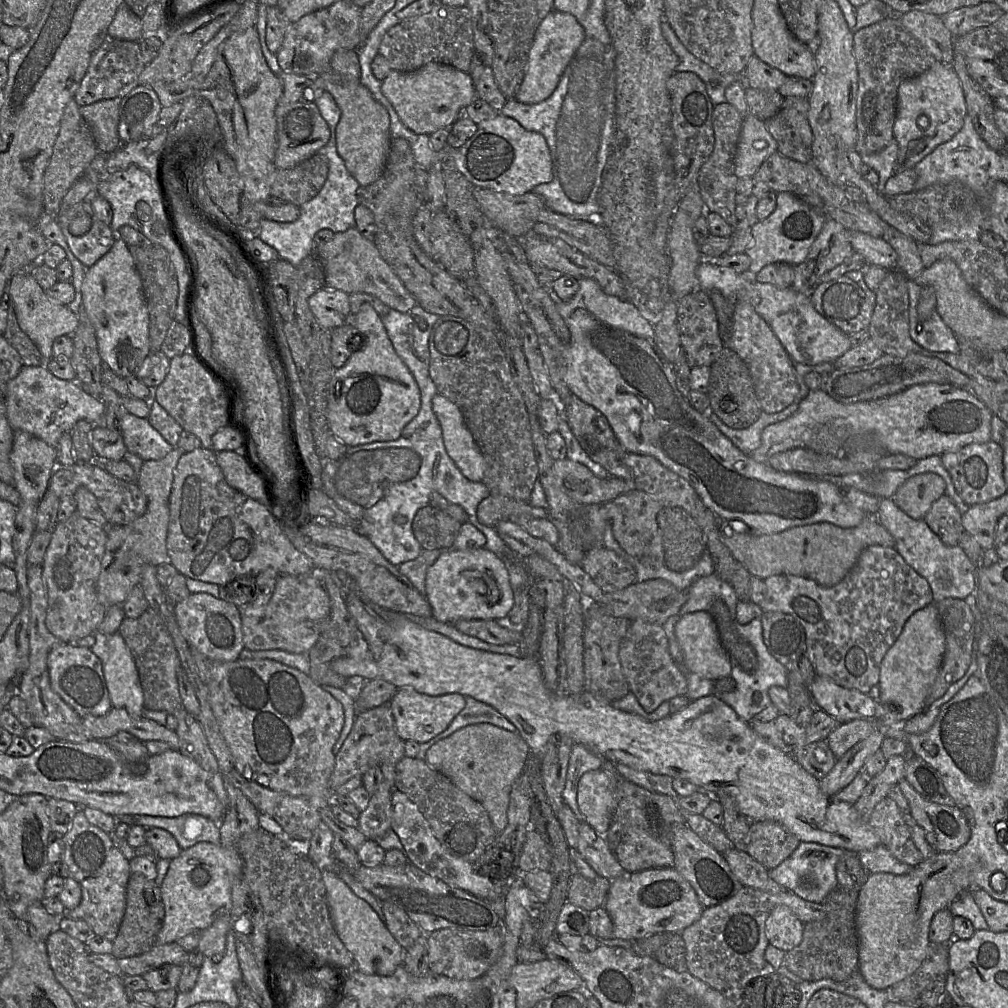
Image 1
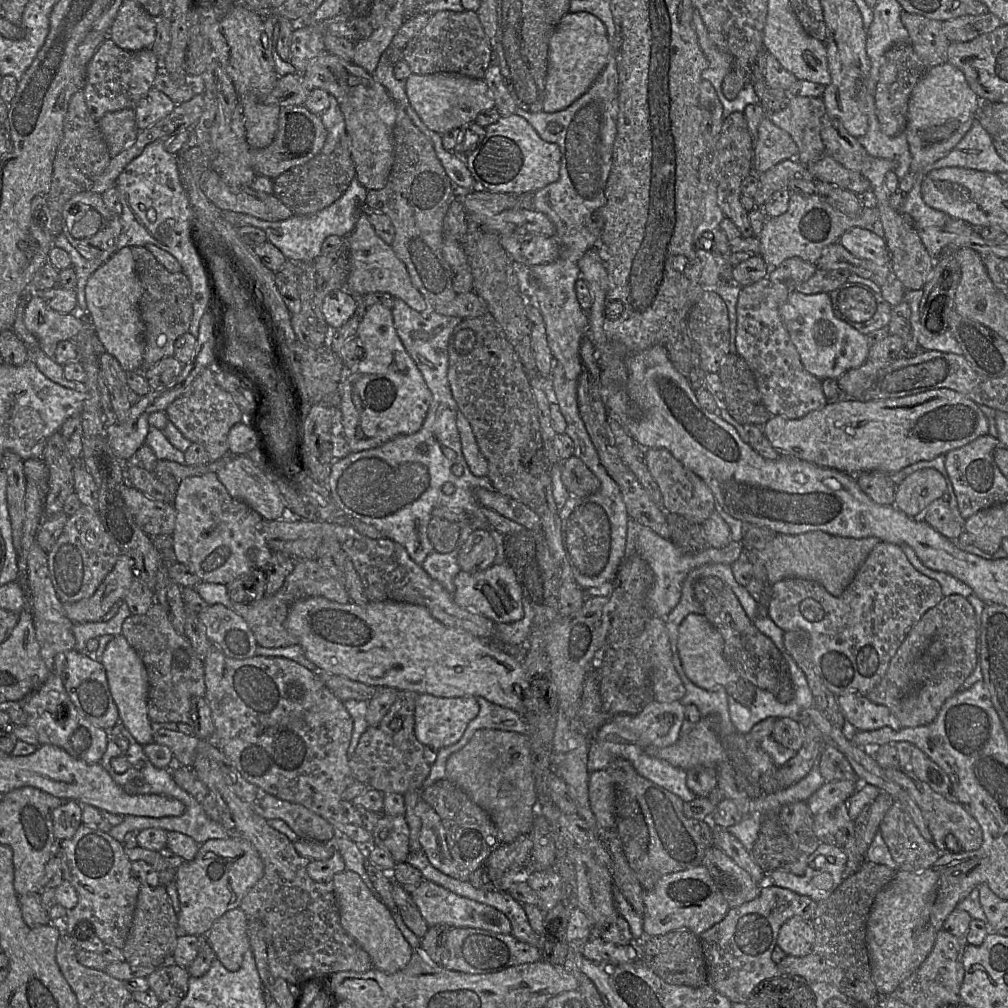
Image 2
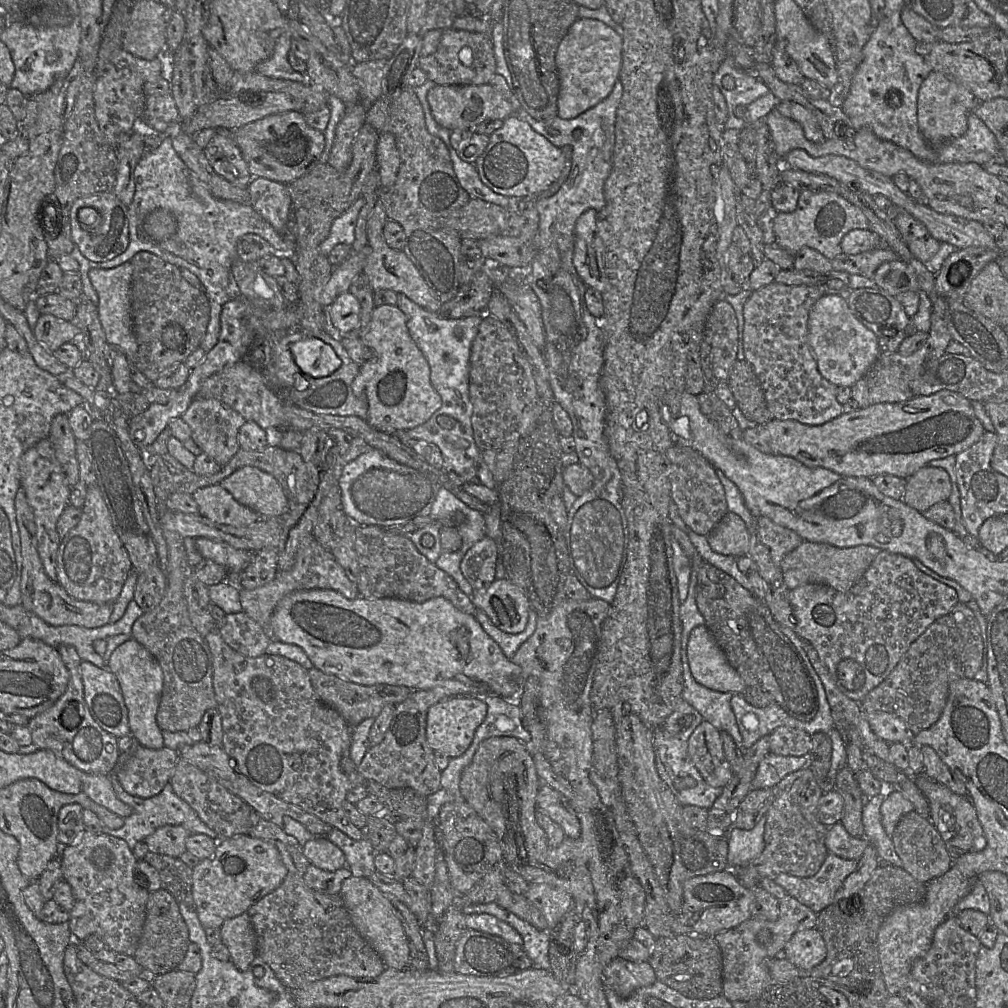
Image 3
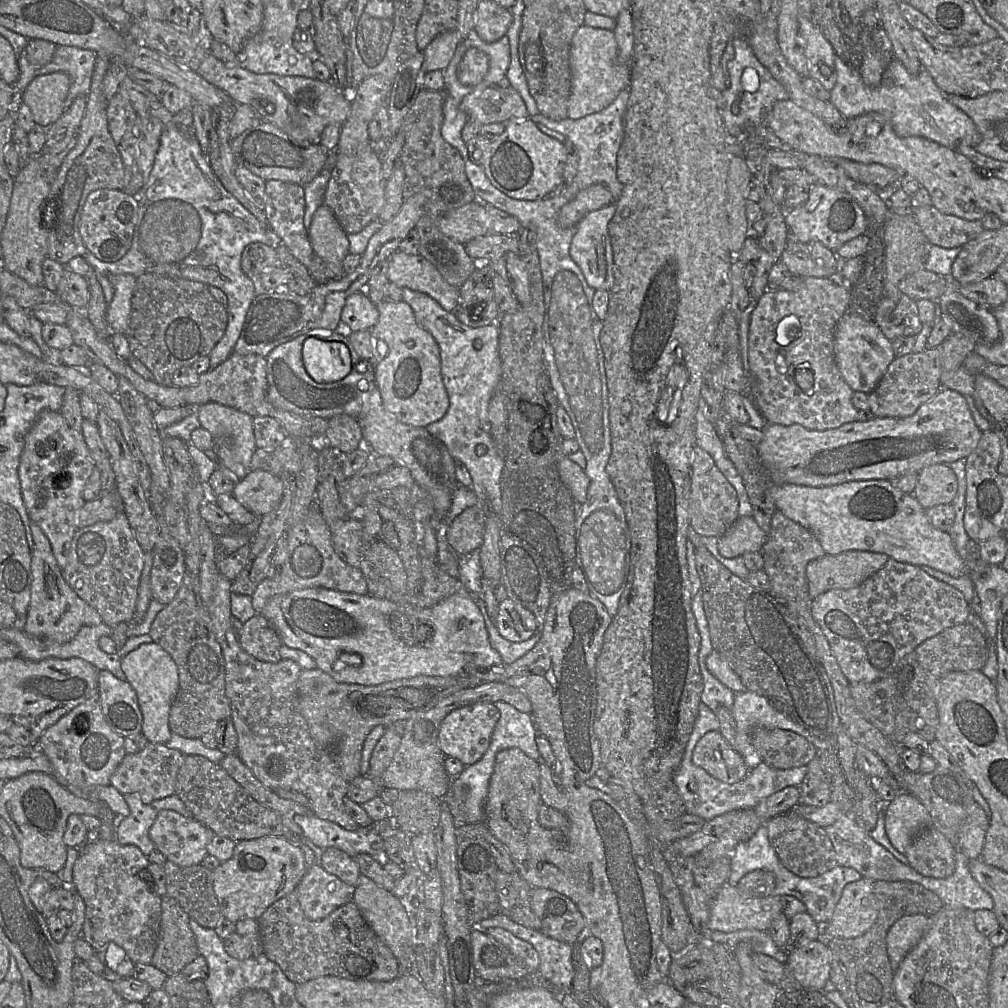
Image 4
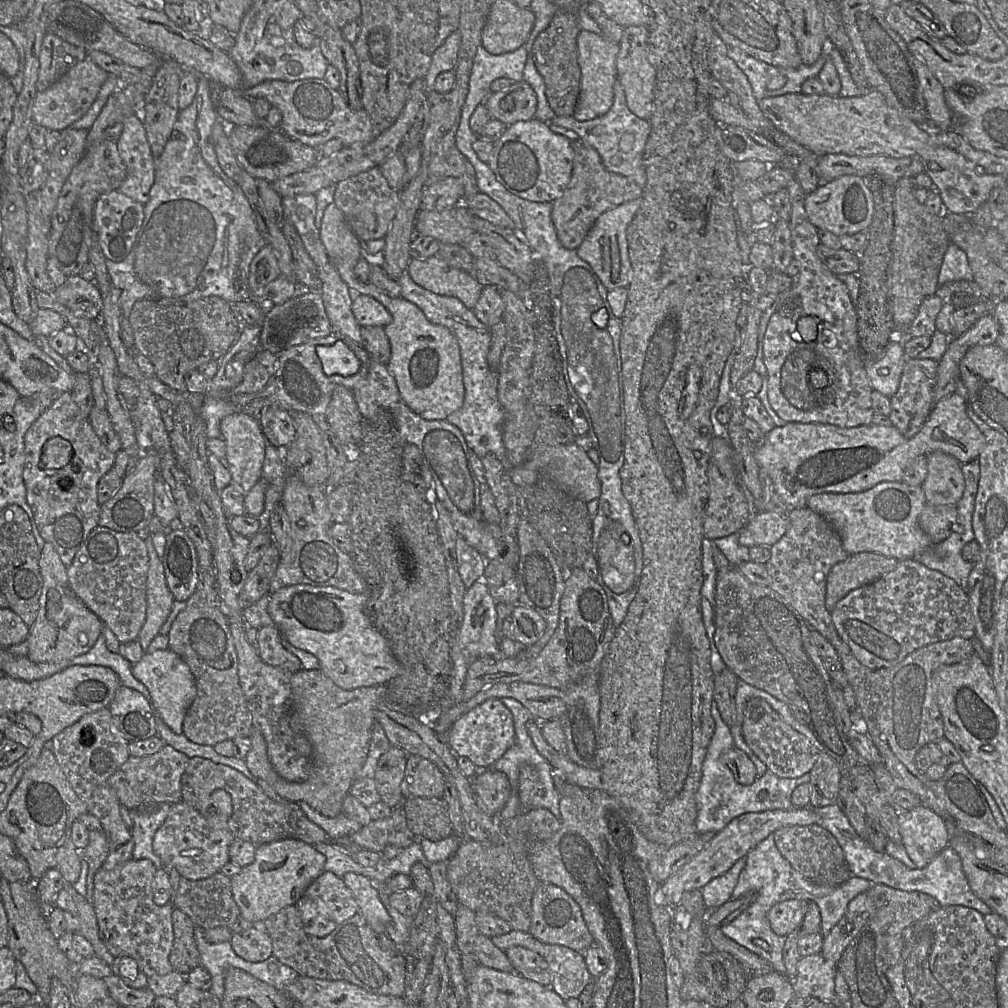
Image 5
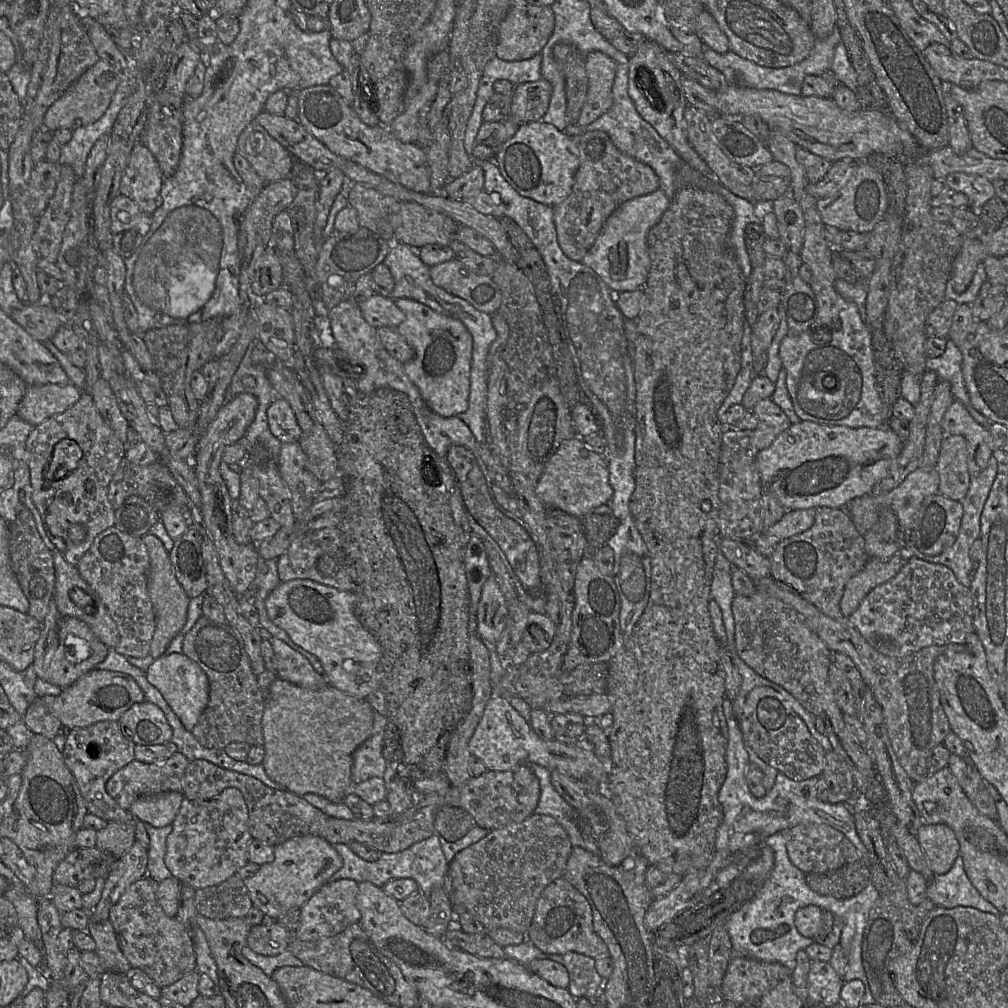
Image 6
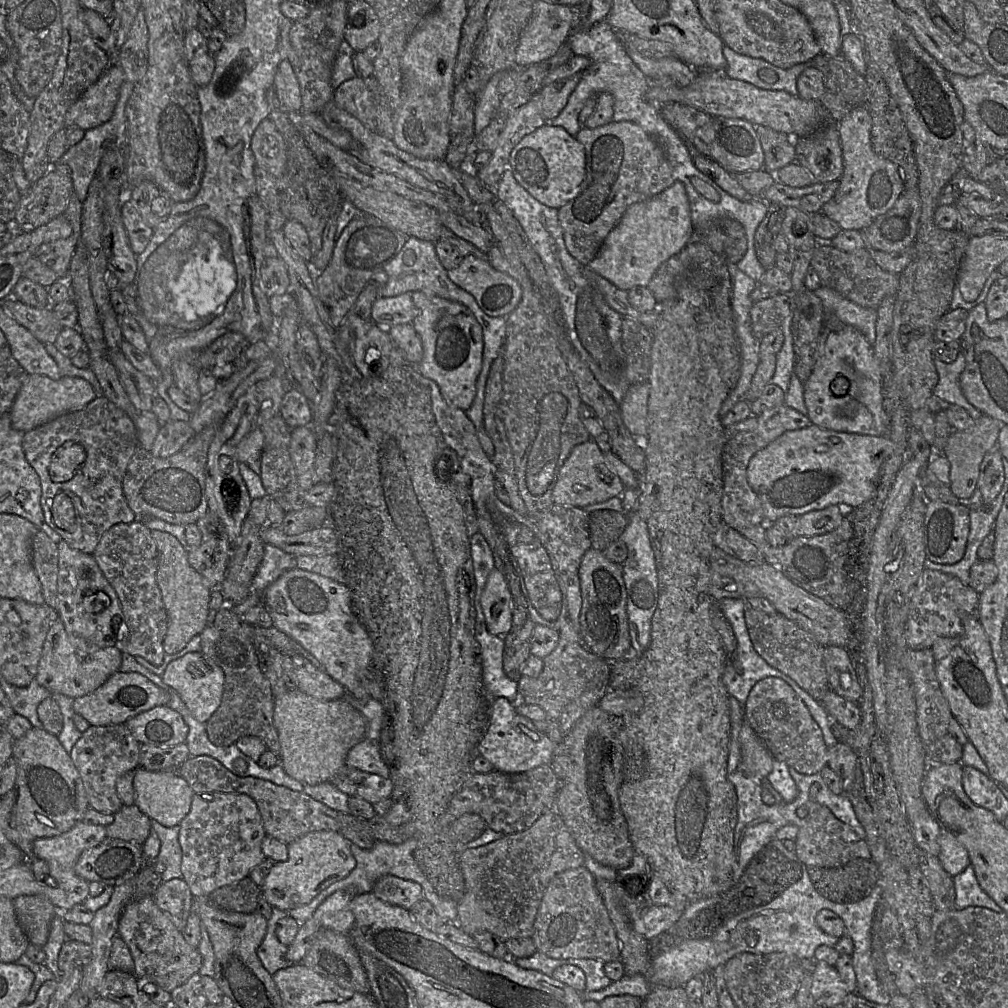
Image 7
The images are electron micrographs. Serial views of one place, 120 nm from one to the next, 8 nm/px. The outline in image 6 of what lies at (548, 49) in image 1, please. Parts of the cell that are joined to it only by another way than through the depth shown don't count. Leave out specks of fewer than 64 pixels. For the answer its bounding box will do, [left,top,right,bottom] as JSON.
[577,51,616,126]

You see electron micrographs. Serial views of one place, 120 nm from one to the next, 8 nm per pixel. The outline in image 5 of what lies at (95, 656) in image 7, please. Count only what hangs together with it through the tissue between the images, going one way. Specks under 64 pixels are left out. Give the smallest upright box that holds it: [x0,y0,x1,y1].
[26,543,103,663]

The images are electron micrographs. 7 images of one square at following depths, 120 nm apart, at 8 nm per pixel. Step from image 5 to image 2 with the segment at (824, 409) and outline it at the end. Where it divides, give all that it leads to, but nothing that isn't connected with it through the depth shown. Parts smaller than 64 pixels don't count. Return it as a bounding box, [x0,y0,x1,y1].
[736,278,829,419]

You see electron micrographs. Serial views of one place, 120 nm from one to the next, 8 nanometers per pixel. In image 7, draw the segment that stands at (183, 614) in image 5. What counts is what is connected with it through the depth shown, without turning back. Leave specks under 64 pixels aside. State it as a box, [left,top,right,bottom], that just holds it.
[199,625,280,757]

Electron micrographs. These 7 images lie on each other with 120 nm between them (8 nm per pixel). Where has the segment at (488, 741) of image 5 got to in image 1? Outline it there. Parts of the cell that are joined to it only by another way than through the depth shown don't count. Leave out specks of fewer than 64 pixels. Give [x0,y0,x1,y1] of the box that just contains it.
[388,687,466,742]

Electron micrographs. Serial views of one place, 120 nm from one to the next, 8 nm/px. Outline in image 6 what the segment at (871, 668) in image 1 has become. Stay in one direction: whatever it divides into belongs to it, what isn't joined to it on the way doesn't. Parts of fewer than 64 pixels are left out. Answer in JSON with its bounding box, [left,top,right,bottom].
[846,557,975,658]

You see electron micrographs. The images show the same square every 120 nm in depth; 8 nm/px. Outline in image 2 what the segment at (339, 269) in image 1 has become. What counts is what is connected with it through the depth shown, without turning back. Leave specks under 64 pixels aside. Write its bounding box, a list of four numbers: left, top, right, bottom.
[344,211,429,312]

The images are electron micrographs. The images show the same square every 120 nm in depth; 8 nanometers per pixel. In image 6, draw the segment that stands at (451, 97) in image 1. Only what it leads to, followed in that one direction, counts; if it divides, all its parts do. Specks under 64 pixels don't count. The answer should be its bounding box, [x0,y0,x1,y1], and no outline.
[509,78,552,125]

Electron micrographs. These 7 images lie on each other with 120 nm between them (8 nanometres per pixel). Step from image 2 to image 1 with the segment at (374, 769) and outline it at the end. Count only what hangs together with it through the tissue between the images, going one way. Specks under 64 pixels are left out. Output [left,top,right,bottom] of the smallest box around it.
[329,704,405,793]

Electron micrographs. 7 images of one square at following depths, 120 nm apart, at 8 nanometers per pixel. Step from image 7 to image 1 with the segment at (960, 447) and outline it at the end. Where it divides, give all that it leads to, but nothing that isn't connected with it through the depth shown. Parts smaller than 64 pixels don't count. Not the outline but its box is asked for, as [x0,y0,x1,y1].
[892,472,945,519]

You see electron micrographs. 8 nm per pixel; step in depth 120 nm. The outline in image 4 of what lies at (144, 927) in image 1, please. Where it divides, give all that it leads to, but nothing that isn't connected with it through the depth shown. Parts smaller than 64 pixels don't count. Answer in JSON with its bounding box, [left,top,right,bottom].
[151,897,199,977]

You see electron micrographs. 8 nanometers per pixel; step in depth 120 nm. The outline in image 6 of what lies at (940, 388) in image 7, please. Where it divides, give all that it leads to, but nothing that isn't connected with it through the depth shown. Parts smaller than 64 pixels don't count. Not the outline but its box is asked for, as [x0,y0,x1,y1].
[926,338,992,428]

